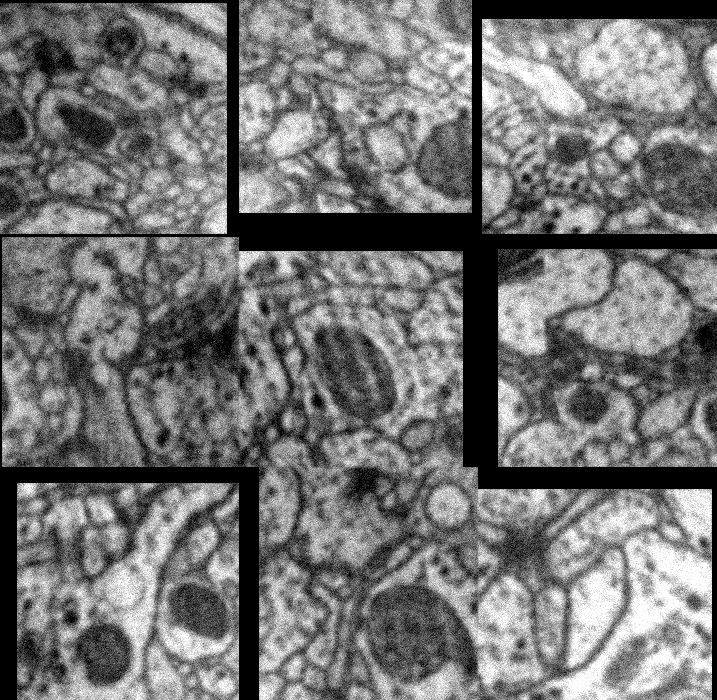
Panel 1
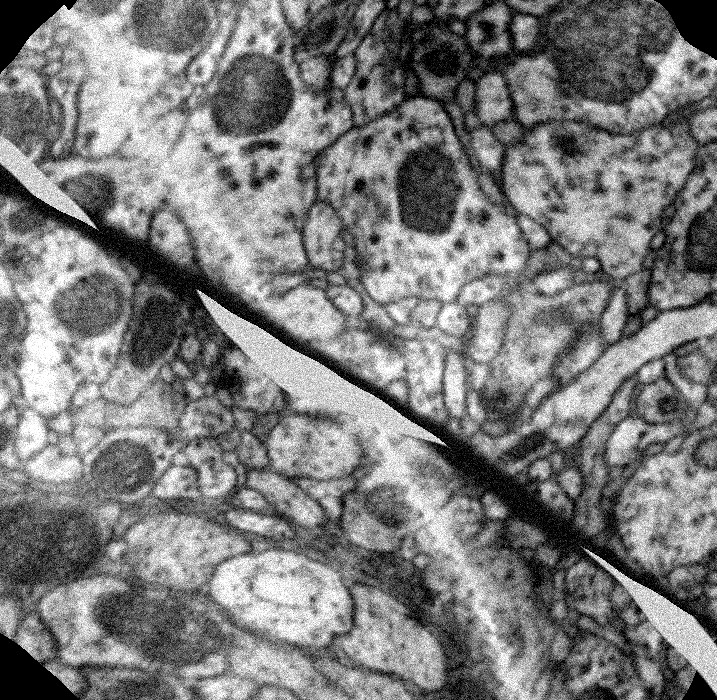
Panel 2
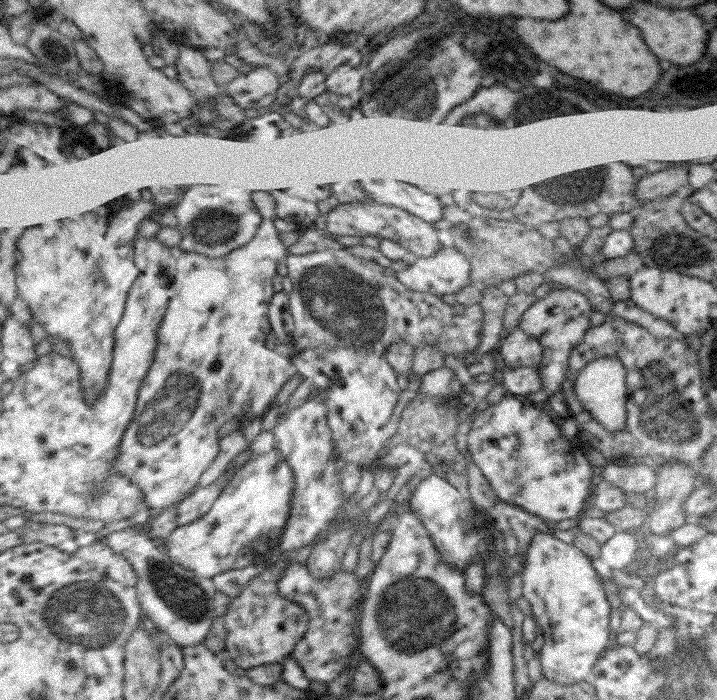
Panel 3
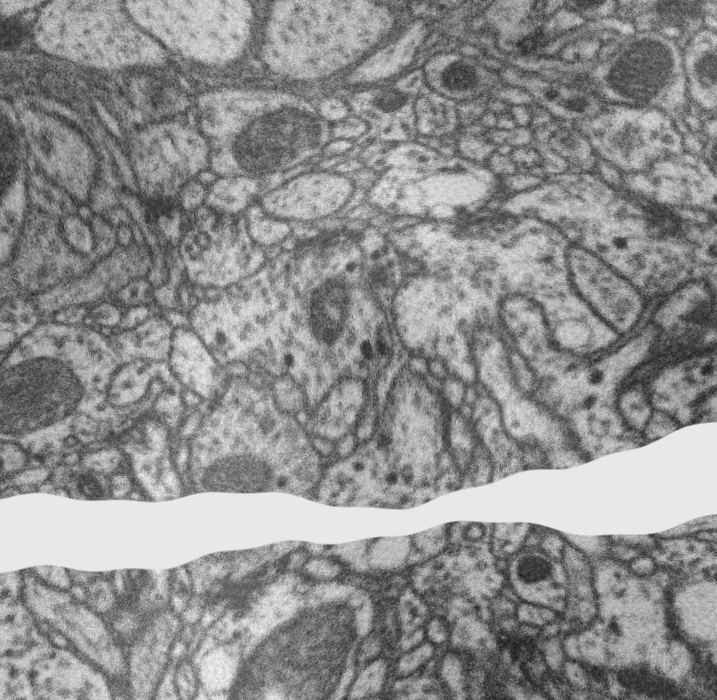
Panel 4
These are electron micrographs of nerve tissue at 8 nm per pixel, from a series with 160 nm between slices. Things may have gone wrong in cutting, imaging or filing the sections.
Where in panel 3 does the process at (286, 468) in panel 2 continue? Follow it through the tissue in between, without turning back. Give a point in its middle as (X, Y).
(371, 219)

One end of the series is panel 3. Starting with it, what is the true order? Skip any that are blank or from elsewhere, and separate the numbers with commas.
3, 1, 4, 2

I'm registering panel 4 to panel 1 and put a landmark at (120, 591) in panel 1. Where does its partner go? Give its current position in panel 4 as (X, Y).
(620, 565)

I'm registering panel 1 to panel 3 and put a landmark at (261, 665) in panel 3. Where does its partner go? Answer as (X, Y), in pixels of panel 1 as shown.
(283, 659)

